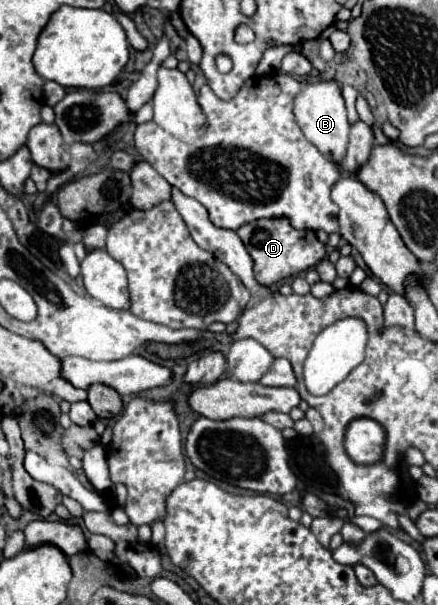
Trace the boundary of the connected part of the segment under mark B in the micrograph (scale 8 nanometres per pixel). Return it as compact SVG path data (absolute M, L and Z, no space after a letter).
M322 80L314 84L306 84L302 92L294 100L294 114L296 122L302 128L304 136L332 162L342 164L346 156L346 144L348 144L348 132L350 132L350 122L346 118L346 106L340 94L340 86L332 80Z

